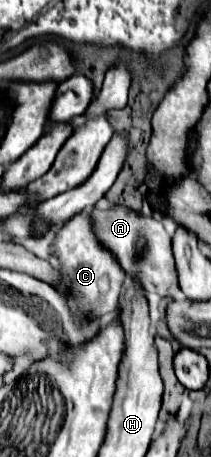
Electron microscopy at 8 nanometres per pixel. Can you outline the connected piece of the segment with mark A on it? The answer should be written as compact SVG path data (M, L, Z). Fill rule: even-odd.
M113 205L109 209L95 207L91 211L91 221L95 227L95 237L105 249L115 255L125 275L135 279L147 293L157 293L165 297L177 275L171 255L171 237L167 235L163 223L157 221L151 211L135 211L125 205ZM139 241L143 241L141 247Z

